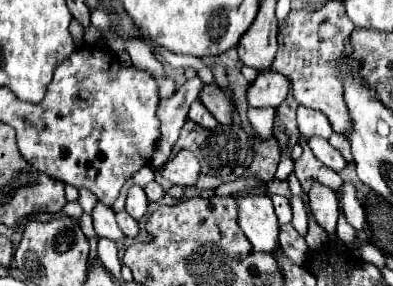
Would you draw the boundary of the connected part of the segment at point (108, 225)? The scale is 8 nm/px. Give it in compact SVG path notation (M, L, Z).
M101 202L95 206L93 210L93 224L95 224L95 232L97 236L103 236L103 238L109 238L113 242L123 242L127 236L119 230L117 222L115 222L115 212L113 210L107 210L107 206L103 206Z

